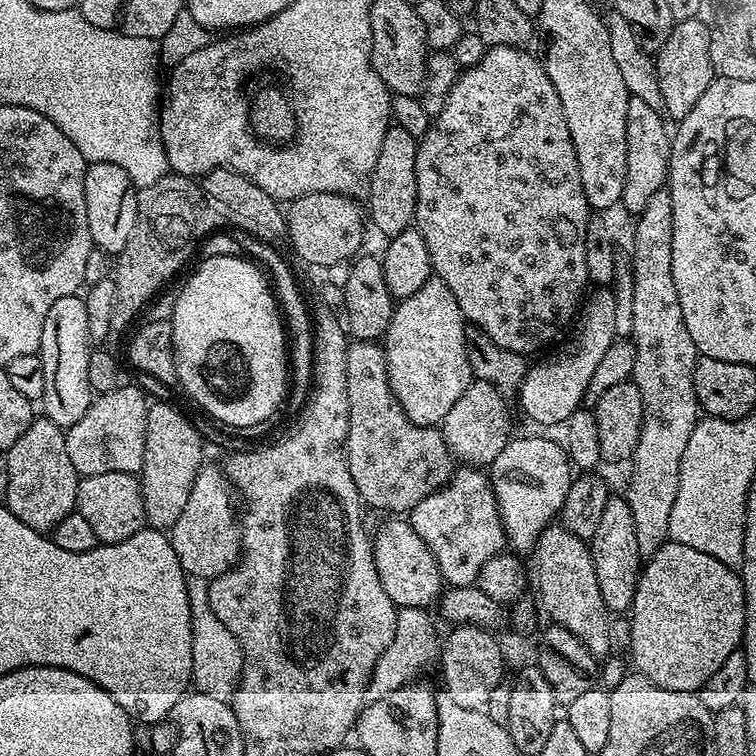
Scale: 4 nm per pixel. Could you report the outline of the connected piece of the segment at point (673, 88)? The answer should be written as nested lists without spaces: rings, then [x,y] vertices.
[[[700,18],[675,21],[670,38],[666,38],[666,42],[654,56],[658,85],[662,92],[662,101],[665,103],[663,115],[672,122],[684,120],[686,114],[694,110],[698,98],[706,94],[706,86],[710,86],[714,79],[710,62],[713,29],[707,28],[702,21]]]

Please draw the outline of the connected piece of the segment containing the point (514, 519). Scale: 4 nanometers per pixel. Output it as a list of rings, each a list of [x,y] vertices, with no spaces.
[[[524,436],[509,439],[494,462],[488,465],[488,477],[499,506],[507,545],[513,551],[521,552],[531,551],[541,532],[557,517],[569,493],[574,472],[568,454],[559,441]]]

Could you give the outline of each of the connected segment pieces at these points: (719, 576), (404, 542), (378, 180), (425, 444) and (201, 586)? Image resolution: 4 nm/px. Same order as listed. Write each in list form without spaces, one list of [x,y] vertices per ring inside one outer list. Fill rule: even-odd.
[[[666,543],[654,555],[647,557],[646,563],[641,567],[640,580],[636,583],[636,593],[632,599],[630,609],[630,617],[632,616],[632,660],[630,656],[630,664],[632,664],[637,673],[651,682],[662,686],[666,690],[682,690],[683,692],[696,692],[710,678],[710,674],[714,674],[714,670],[718,670],[718,666],[722,666],[722,662],[726,662],[726,658],[730,658],[730,654],[734,654],[742,644],[744,639],[744,619],[746,618],[746,610],[744,609],[744,581],[738,575],[737,569],[727,568],[722,562],[718,562],[718,558],[714,558],[710,554],[702,554],[702,550],[693,550],[690,546],[682,546],[681,544]]]
[[[388,518],[388,521],[377,530],[376,536],[374,532],[371,541],[374,566],[378,570],[382,590],[390,594],[397,609],[431,609],[431,604],[433,607],[442,595],[438,562],[434,562],[434,554],[430,554],[426,542],[422,542],[422,538],[414,534],[411,523],[404,518]]]
[[[389,126],[386,130],[386,138],[382,138],[382,150],[378,150],[378,162],[374,162],[372,177],[368,183],[366,193],[366,216],[384,238],[391,238],[402,234],[402,230],[413,227],[416,218],[416,146],[418,140],[410,134],[410,130],[402,130],[395,126]]]
[[[357,340],[349,343],[348,353],[346,354],[346,394],[350,402],[350,426],[346,434],[346,446],[344,453],[346,454],[346,462],[350,470],[350,478],[354,478],[354,486],[358,490],[361,501],[365,505],[368,504],[372,508],[385,508],[388,514],[408,514],[411,513],[412,507],[418,502],[422,502],[422,498],[426,498],[430,494],[434,494],[444,484],[448,482],[454,471],[454,457],[448,451],[446,442],[444,441],[444,433],[439,427],[429,426],[426,424],[415,424],[410,422],[410,418],[402,410],[402,406],[396,400],[396,395],[392,393],[392,387],[388,381],[388,363],[384,357],[384,349],[379,343],[371,340]]]
[[[189,578],[186,582],[186,598],[190,598],[190,618],[192,619],[192,682],[191,687],[202,694],[210,694],[210,698],[231,701],[236,695],[240,683],[240,675],[244,669],[244,651],[240,648],[238,638],[218,622],[218,614],[210,610],[210,594],[205,581]]]

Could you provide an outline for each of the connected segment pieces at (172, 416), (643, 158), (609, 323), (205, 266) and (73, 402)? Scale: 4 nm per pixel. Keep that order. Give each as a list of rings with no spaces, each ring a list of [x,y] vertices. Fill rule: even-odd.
[[[149,403],[146,414],[146,442],[144,461],[138,473],[142,498],[144,499],[144,519],[157,530],[171,530],[186,501],[198,470],[205,463],[204,446],[206,440],[197,425],[188,421],[172,404]]]
[[[631,97],[626,114],[626,186],[622,190],[622,208],[631,214],[639,214],[650,202],[650,197],[665,187],[668,182],[668,163],[670,162],[670,128],[665,117],[658,110],[649,107],[641,98]]]
[[[608,286],[597,287],[596,293],[592,297],[589,295],[586,303],[579,309],[576,329],[573,330],[572,337],[561,346],[560,352],[529,367],[520,384],[518,399],[521,410],[534,423],[563,425],[570,414],[574,414],[585,403],[584,395],[587,394],[604,355],[611,350],[612,339],[616,336],[616,296],[612,290]]]
[[[240,254],[200,260],[197,265],[196,273],[181,286],[170,315],[176,379],[197,409],[208,404],[216,416],[232,420],[237,428],[255,429],[255,424],[270,419],[279,410],[289,390],[290,344],[269,277]]]
[[[79,295],[63,296],[50,306],[42,326],[42,342],[38,355],[42,358],[42,371],[46,374],[43,415],[65,430],[72,428],[92,404],[94,393],[86,378],[86,362],[90,351],[86,306]]]

